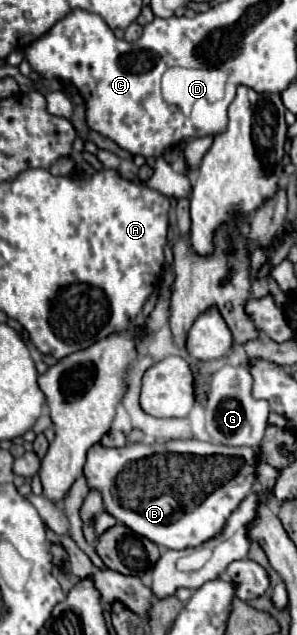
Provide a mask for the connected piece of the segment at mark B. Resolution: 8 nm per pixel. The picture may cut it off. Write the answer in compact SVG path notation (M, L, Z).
M199 439L167 441L153 447L133 443L121 449L107 449L97 443L87 453L85 477L91 489L99 489L103 493L105 511L117 521L129 525L129 529L133 529L137 535L143 535L157 545L167 549L187 549L199 547L203 541L209 541L223 531L229 515L257 483L257 463L259 453L251 447L227 447Z

